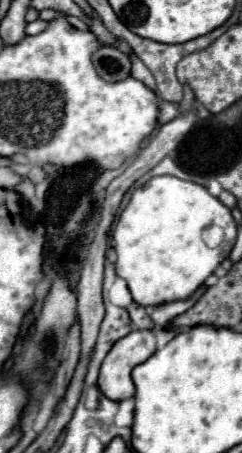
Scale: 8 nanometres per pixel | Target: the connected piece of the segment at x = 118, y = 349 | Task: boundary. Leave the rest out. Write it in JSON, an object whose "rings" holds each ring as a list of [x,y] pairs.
{"rings":[[[132,331],[118,339],[100,367],[98,389],[112,401],[124,401],[134,395],[130,371],[144,363],[156,351],[154,331]]]}

